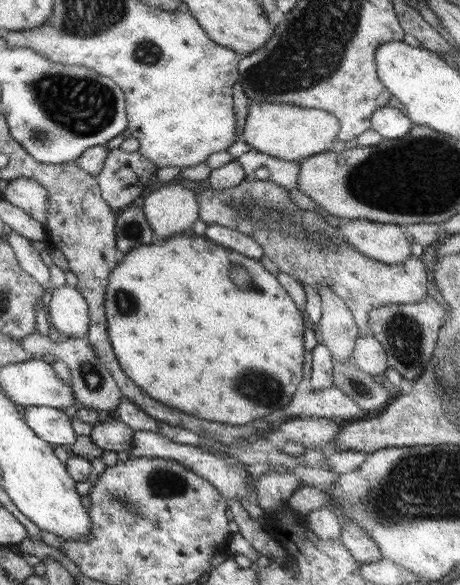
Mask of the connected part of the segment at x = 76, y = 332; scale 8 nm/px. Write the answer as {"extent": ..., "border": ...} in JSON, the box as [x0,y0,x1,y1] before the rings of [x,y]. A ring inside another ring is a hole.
{"extent":[48,285,90,337],"border":[[[64,285],[55,290],[48,316],[50,324],[66,337],[87,337],[90,327],[88,304],[75,287]]]}

